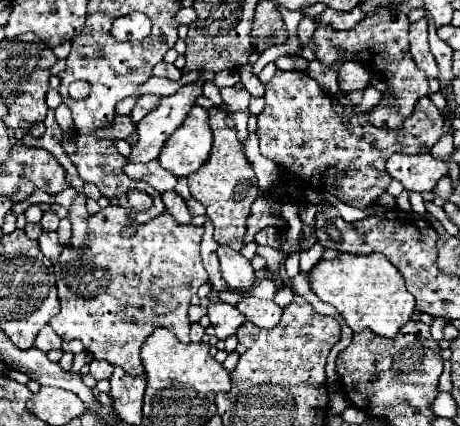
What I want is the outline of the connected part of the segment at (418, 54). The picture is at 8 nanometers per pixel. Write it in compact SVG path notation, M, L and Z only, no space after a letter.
M419 19L419 21L411 23L409 43L411 43L411 57L417 63L417 67L421 71L425 71L427 77L437 77L439 69L429 51L429 41L427 41L427 19Z

